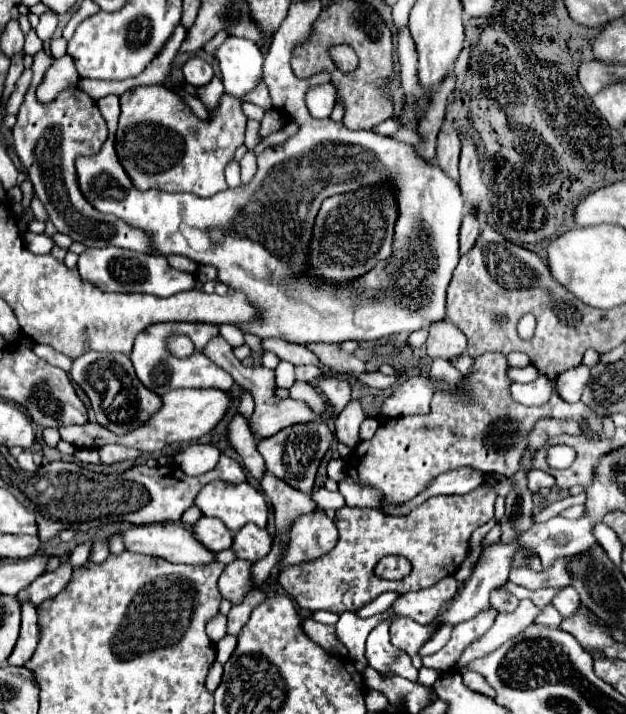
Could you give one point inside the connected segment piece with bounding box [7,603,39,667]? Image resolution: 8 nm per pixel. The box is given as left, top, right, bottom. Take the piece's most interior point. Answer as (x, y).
(29, 635)

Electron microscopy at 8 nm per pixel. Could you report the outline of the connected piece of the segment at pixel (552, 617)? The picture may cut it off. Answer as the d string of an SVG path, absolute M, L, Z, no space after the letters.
M549 605L541 611L541 613L535 618L534 622L558 628L562 620L563 617L559 614L555 607L553 605Z

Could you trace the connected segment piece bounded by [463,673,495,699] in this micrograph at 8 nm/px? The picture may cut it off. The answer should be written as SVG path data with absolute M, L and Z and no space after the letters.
M465 673L463 675L463 683L465 683L465 687L469 687L471 691L477 691L477 693L481 693L481 695L485 695L485 697L495 697L495 691L493 691L493 687L479 675L479 673Z

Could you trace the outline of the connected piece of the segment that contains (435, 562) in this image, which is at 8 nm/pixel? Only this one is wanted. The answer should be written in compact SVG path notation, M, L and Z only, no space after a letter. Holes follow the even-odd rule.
M485 479L481 487L467 495L431 497L403 517L383 515L375 509L343 507L335 515L335 525L339 529L337 545L321 559L283 569L281 587L291 593L301 609L325 609L333 613L357 611L369 601L377 599L377 595L387 591L395 591L401 595L431 587L459 569L459 565L467 557L471 533L479 525L485 525L493 519L493 505L497 499L497 493L491 489L493 483L497 481ZM377 551L383 551L381 557L401 555L409 559L413 565L409 577L403 581L381 581L379 577L375 577L373 569L377 565Z

